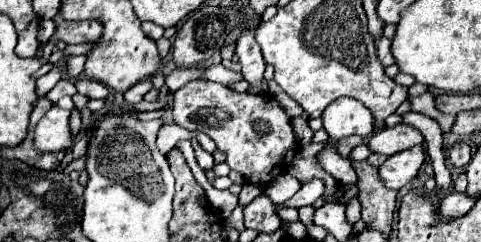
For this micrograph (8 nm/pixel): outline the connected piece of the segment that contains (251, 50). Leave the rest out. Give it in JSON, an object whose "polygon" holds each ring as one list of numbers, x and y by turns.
{"polygon":[[244,29,242,37,236,43,236,55,238,55,238,63,240,63,240,75,244,81,248,81,250,85,260,83,264,79,264,69,266,63,261,52,260,45,254,39,254,33,250,29]]}

